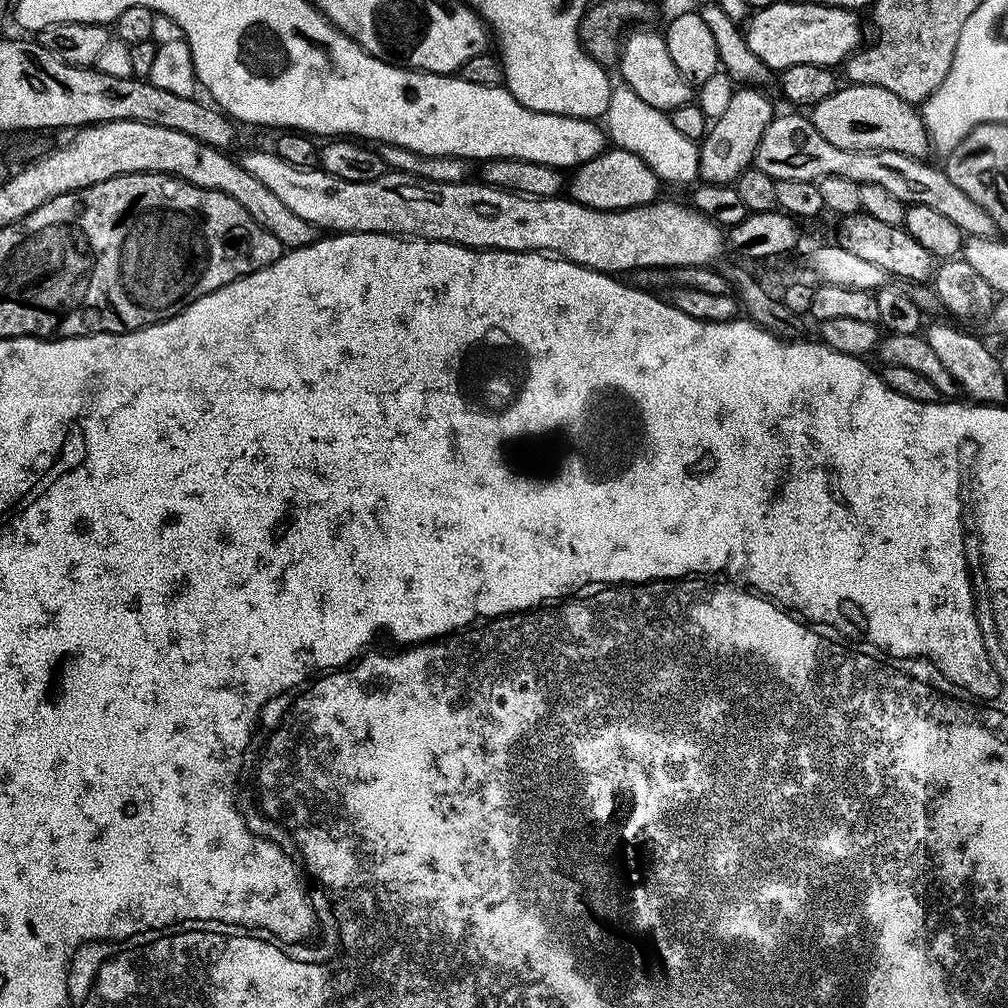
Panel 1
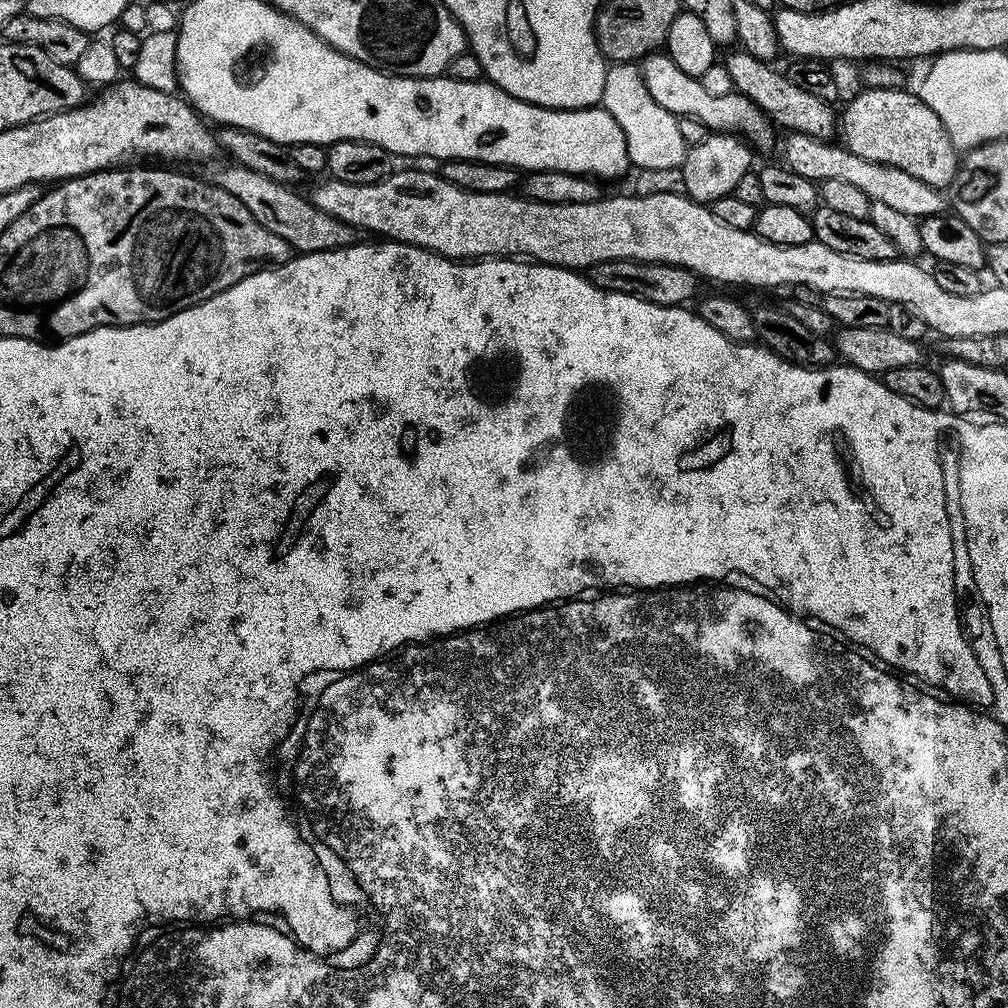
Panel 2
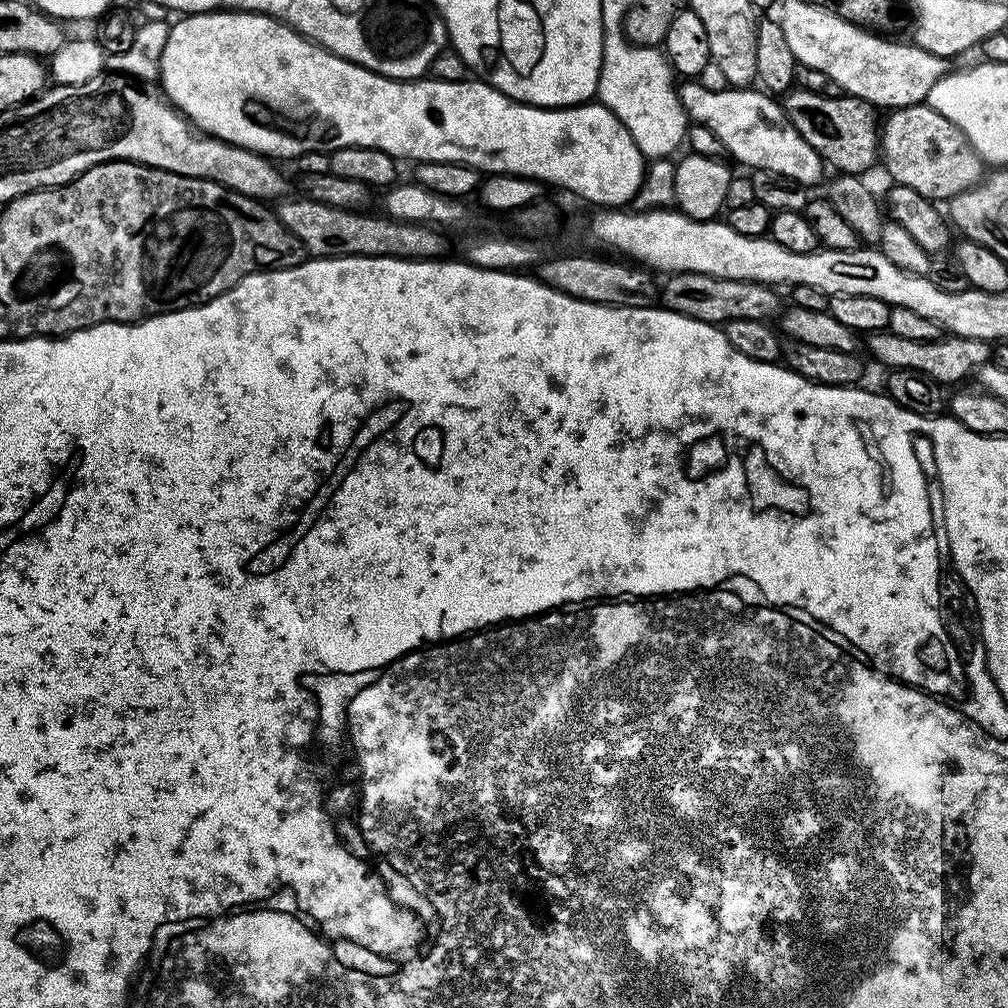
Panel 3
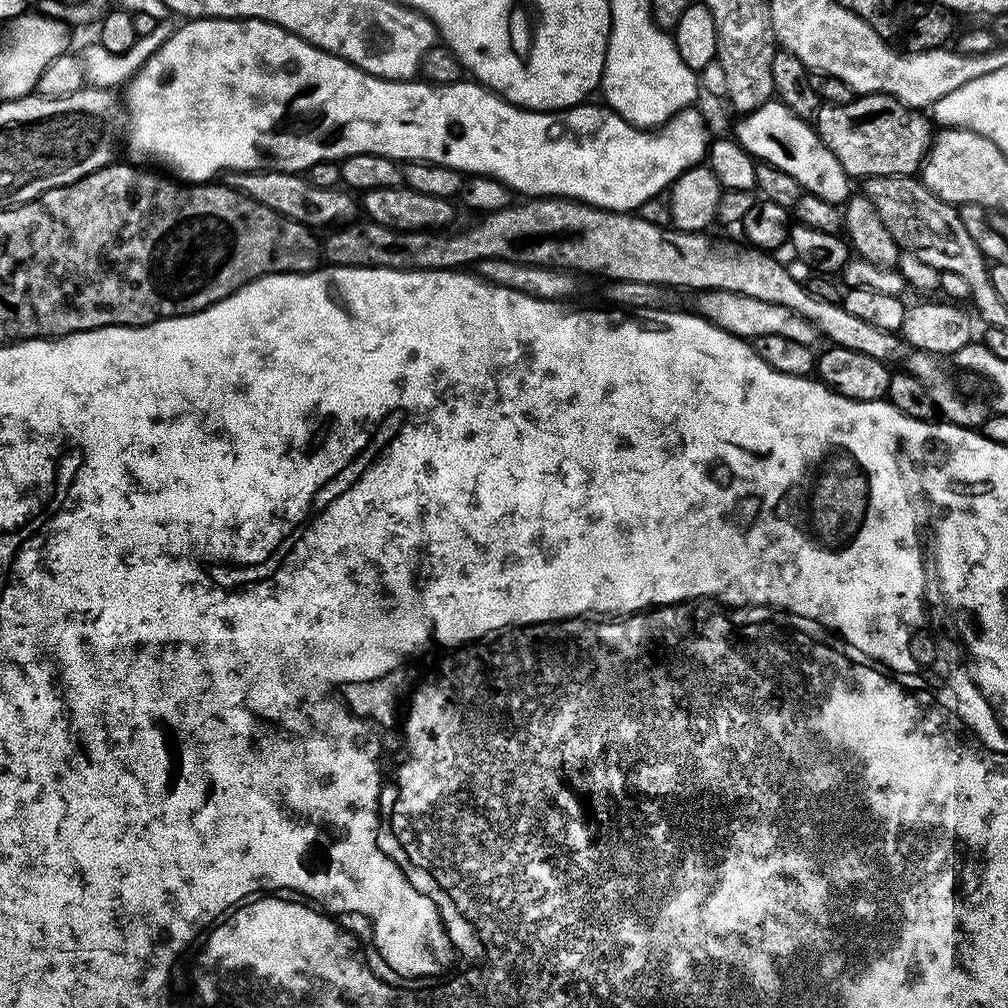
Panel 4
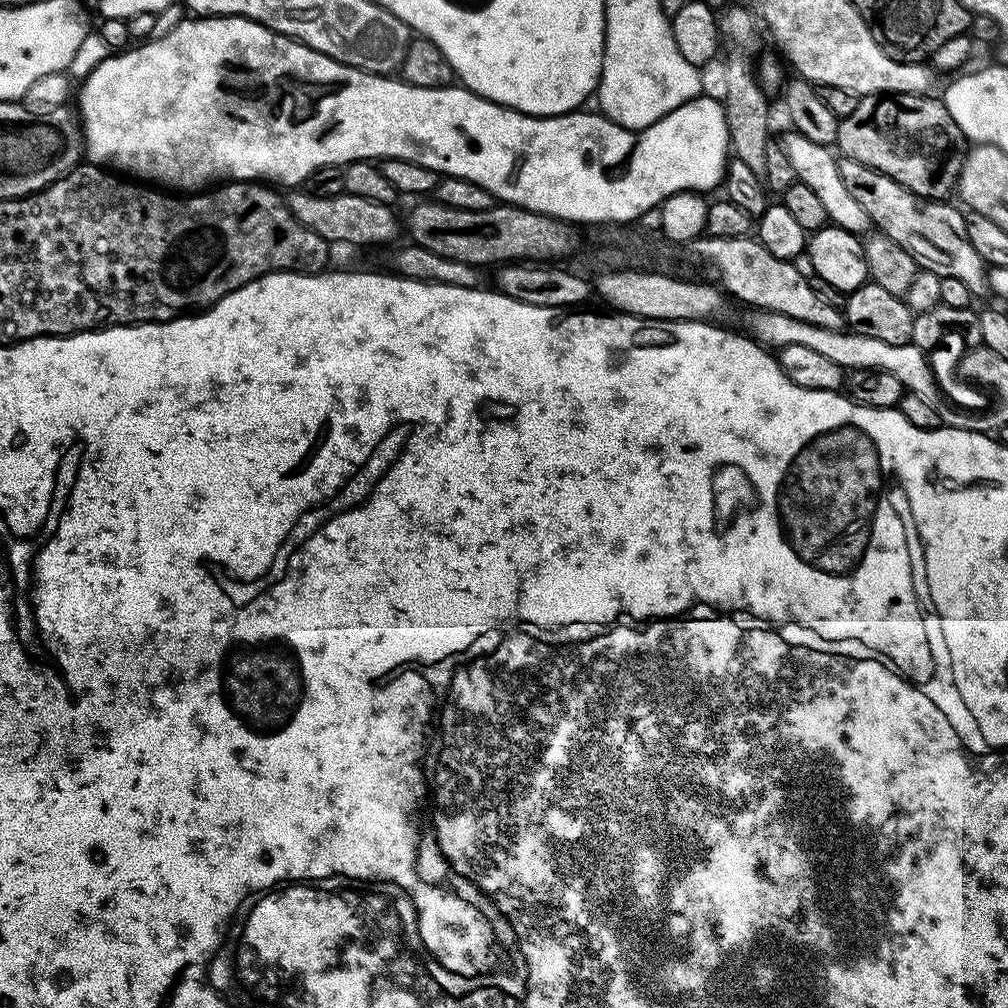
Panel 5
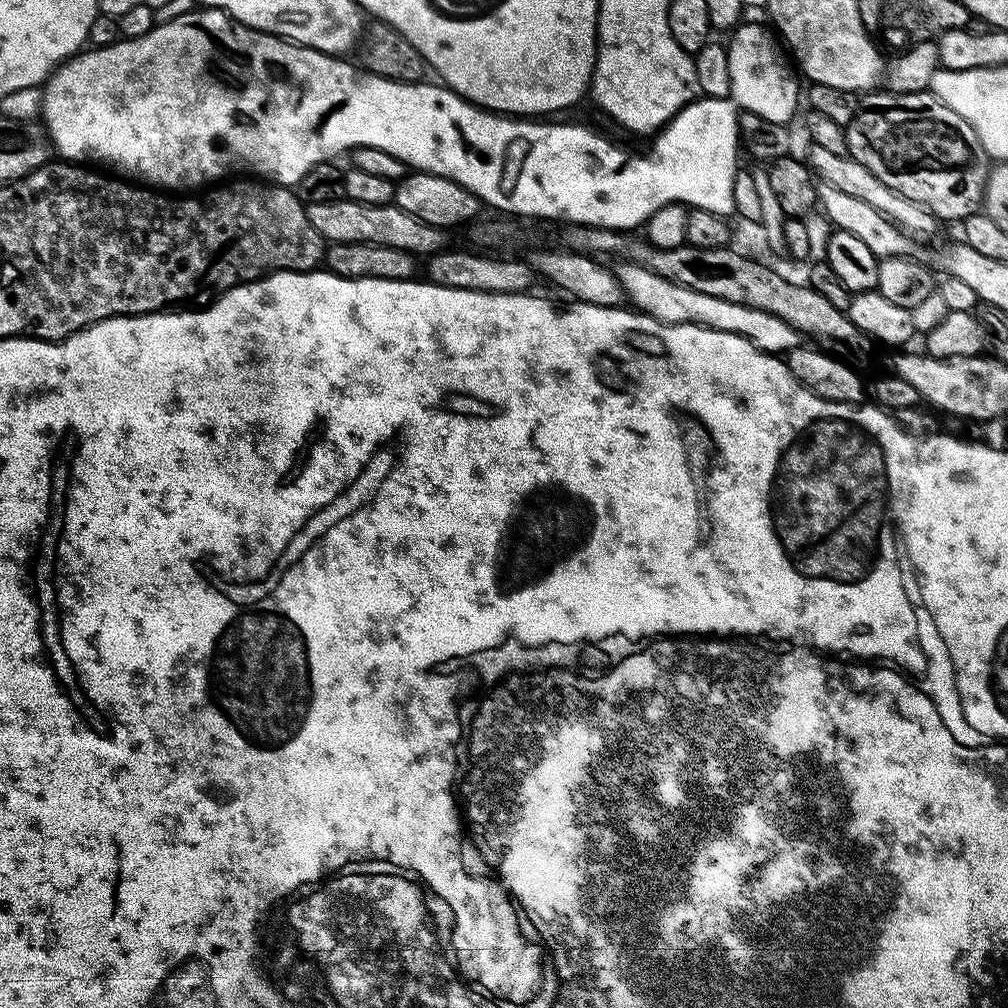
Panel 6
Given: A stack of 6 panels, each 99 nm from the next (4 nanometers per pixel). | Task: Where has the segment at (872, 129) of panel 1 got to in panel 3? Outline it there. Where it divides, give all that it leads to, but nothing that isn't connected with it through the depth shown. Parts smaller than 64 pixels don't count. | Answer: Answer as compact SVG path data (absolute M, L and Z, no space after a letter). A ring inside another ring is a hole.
M927 103L910 105L908 108L898 108L887 113L888 121L883 121L880 133L880 156L884 168L893 177L895 183L902 186L910 186L910 190L918 190L918 194L927 196L933 202L947 202L959 192L965 192L979 184L986 172L986 165L972 147L968 145L968 140L942 114L938 114L929 108Z

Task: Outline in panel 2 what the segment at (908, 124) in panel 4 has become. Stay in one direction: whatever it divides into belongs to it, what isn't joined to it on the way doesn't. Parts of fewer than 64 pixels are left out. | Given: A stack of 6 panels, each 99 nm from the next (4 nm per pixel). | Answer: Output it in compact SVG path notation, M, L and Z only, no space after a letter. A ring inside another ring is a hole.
M746 51L732 52L728 57L723 57L722 62L730 74L733 89L741 96L750 98L750 102L754 102L777 129L810 134L818 140L833 139L838 128L838 116L835 111L832 113L831 103L814 98L814 94L806 94L806 90L794 86L783 71L775 72L771 63L764 63Z

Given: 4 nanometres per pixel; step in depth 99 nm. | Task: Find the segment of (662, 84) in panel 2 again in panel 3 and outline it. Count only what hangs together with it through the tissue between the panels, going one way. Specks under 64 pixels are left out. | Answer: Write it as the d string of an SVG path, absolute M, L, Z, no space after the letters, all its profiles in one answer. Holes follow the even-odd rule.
M684 82L679 85L680 103L688 112L689 121L705 124L714 134L718 134L718 142L722 142L725 153L733 156L748 170L761 168L774 174L786 174L786 178L797 180L799 184L813 186L824 176L826 161L819 156L798 134L795 126L784 114L781 101L773 98L767 91L755 92L755 87L731 87L726 90L706 90L698 82Z

